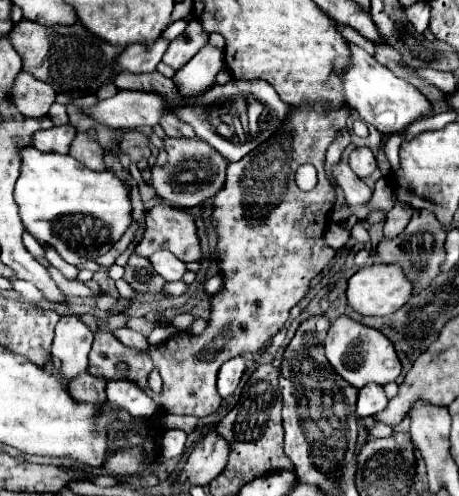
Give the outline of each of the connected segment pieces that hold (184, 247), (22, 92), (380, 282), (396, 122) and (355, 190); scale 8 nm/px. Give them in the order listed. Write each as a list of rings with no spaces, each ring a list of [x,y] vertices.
[[[157,205],[147,213],[147,231],[143,245],[149,245],[153,249],[167,249],[183,263],[201,259],[193,217],[189,211],[171,209],[167,205]]]
[[[25,71],[19,73],[15,81],[15,95],[13,103],[17,109],[27,117],[40,118],[49,111],[56,97],[55,90],[47,83],[27,75]]]
[[[381,263],[381,265],[369,265],[359,269],[351,279],[349,279],[349,289],[347,289],[347,301],[349,305],[361,313],[361,315],[391,315],[397,309],[401,309],[413,295],[413,283],[405,277],[401,267],[397,263]]]
[[[353,43],[349,45],[349,49],[351,49],[351,67],[345,75],[341,75],[341,81],[349,105],[353,107],[353,111],[359,113],[359,117],[365,123],[373,125],[379,133],[385,135],[385,133],[397,133],[421,117],[431,117],[433,113],[431,103],[413,83],[395,77],[393,71],[377,63],[365,49]]]
[[[339,161],[333,167],[333,171],[331,171],[333,177],[335,177],[335,181],[337,181],[337,185],[343,189],[347,203],[349,205],[365,205],[365,203],[369,203],[371,189],[357,175],[351,175],[349,171],[351,169],[347,167],[345,161]]]

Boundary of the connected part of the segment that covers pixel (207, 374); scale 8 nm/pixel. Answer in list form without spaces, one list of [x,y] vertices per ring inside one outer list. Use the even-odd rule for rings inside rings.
[[[309,105],[295,107],[293,113],[289,115],[289,119],[281,125],[279,133],[275,133],[269,141],[261,143],[255,151],[251,151],[249,155],[245,155],[241,161],[229,163],[227,183],[225,183],[223,191],[219,191],[219,193],[215,195],[215,199],[213,199],[213,213],[211,213],[211,221],[213,221],[213,225],[215,225],[215,229],[217,229],[217,237],[219,237],[219,241],[217,241],[217,263],[219,263],[219,275],[223,277],[223,287],[211,297],[211,317],[209,317],[209,325],[207,325],[207,329],[205,329],[201,335],[193,335],[193,333],[189,333],[189,331],[181,331],[181,333],[171,335],[165,343],[153,345],[151,351],[133,351],[133,349],[125,347],[123,343],[119,343],[119,341],[113,337],[113,333],[95,333],[93,349],[91,349],[91,353],[89,353],[89,369],[91,369],[93,373],[99,373],[101,377],[105,377],[107,381],[109,381],[109,379],[121,379],[121,377],[131,379],[131,381],[137,381],[143,391],[151,393],[149,383],[147,383],[147,381],[149,381],[149,373],[151,373],[155,367],[159,367],[159,369],[161,369],[161,377],[163,377],[163,391],[161,391],[157,397],[155,397],[155,395],[151,395],[151,397],[157,399],[157,405],[159,405],[165,413],[173,413],[173,415],[179,415],[179,413],[199,413],[199,417],[211,415],[211,413],[221,405],[221,395],[217,393],[217,371],[219,371],[219,367],[221,367],[227,359],[231,359],[231,357],[245,355],[245,353],[259,353],[261,347],[265,347],[267,341],[269,341],[275,333],[279,333],[279,331],[283,329],[283,325],[285,325],[287,319],[289,319],[289,311],[291,311],[301,299],[305,299],[305,295],[307,295],[307,291],[309,291],[309,285],[311,285],[311,279],[317,277],[317,275],[331,263],[331,259],[335,257],[335,251],[325,243],[325,227],[329,225],[329,213],[333,211],[337,193],[335,193],[335,187],[329,183],[329,177],[327,177],[327,173],[325,173],[325,161],[323,161],[323,157],[325,157],[325,151],[327,151],[329,143],[337,137],[337,127],[343,127],[343,125],[347,123],[349,115],[351,115],[351,109],[349,109],[349,107],[343,107],[341,111],[325,111],[325,109],[319,107],[319,105],[315,105],[315,107],[309,107]],[[305,163],[313,165],[313,167],[317,169],[317,175],[319,175],[319,183],[317,183],[317,187],[311,189],[311,191],[301,191],[301,189],[297,187],[297,183],[295,183],[295,171],[297,171],[297,167],[305,165]],[[117,363],[125,363],[125,365],[127,365],[127,371],[117,371]]]

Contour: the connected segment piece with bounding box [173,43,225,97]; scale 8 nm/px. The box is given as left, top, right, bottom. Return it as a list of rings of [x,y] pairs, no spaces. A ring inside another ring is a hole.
[[[205,43],[201,51],[173,77],[181,97],[195,97],[215,85],[215,75],[225,65],[223,49]]]

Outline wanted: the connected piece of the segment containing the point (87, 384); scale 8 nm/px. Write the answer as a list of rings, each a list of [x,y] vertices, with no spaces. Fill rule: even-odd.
[[[85,371],[77,379],[73,379],[73,383],[69,383],[69,393],[77,401],[91,401],[91,403],[101,405],[107,399],[105,385],[107,385],[105,379],[95,377],[89,371]]]

